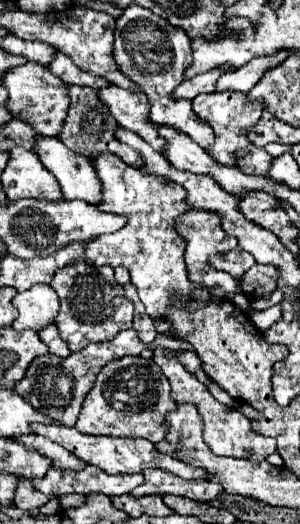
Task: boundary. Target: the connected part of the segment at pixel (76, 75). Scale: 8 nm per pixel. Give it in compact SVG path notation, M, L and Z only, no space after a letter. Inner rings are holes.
M58 52L56 58L52 60L50 72L56 74L58 78L62 78L62 82L66 82L68 86L90 86L94 90L100 90L100 88L110 86L110 82L106 78L94 76L90 72L84 72L68 56L62 56L62 52Z

